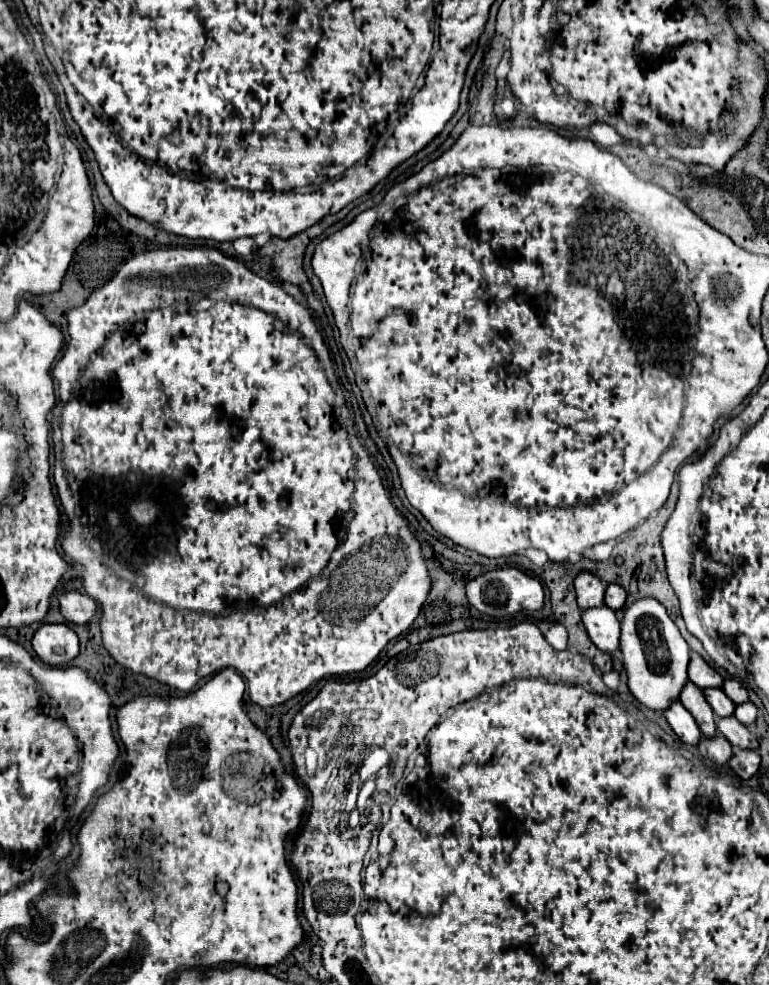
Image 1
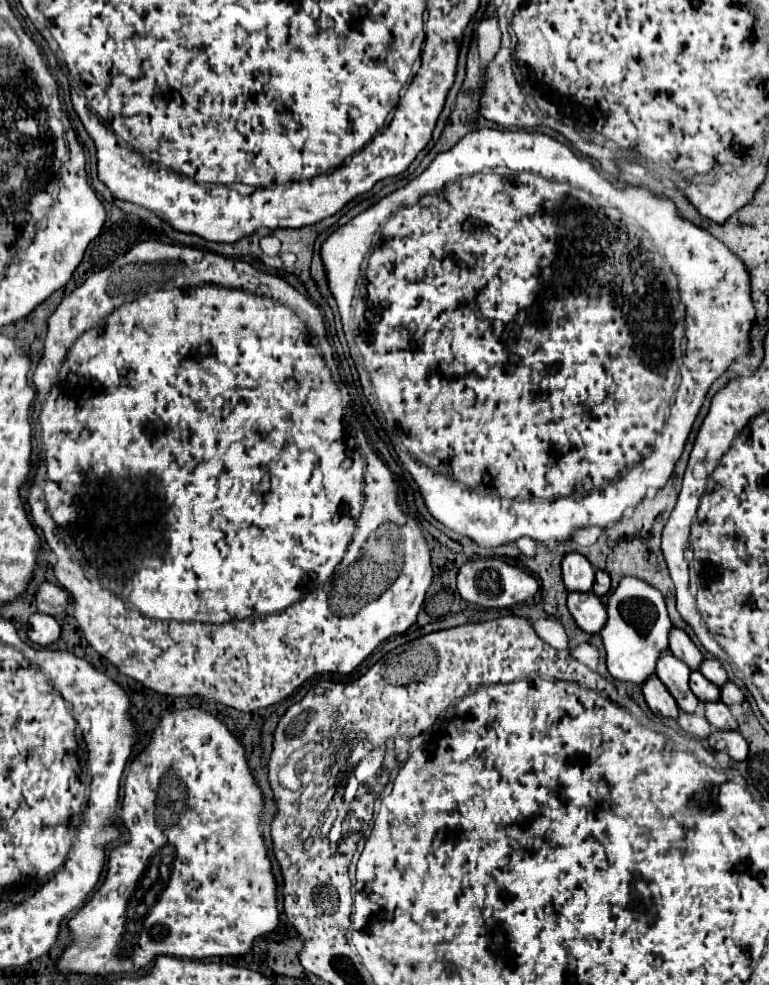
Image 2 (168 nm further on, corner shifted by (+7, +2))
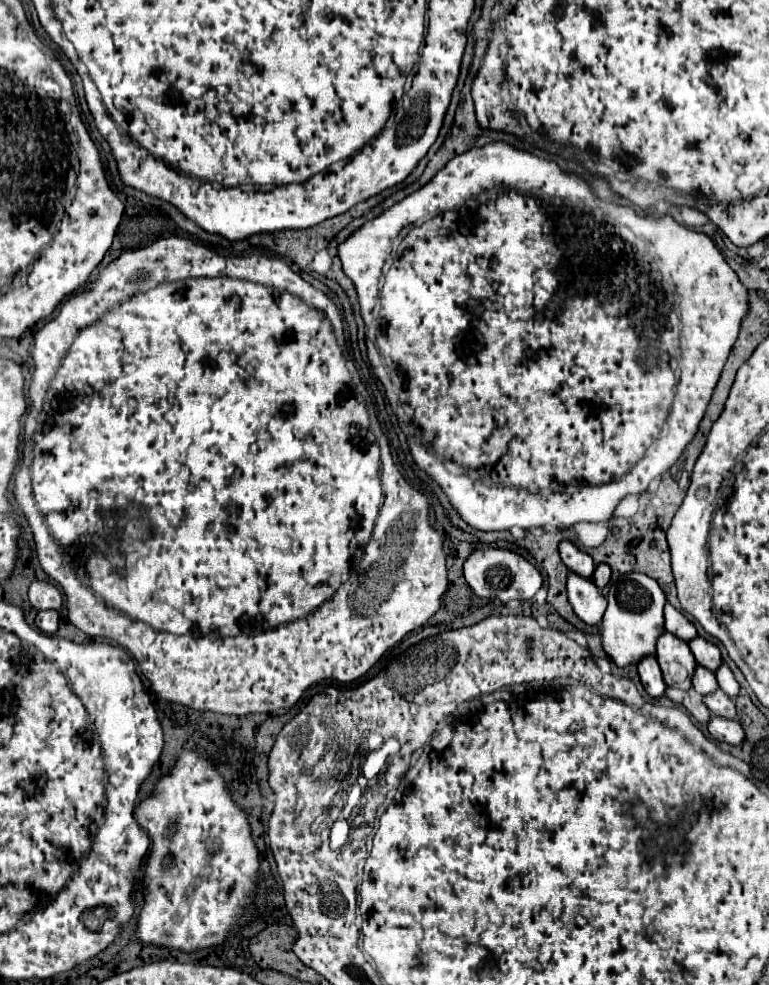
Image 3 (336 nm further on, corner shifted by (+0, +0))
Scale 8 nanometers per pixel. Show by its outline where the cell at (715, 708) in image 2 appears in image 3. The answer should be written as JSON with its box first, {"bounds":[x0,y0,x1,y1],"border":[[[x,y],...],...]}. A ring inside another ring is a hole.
{"bounds":[704,688,736,718],"border":[[[720,688],[714,690],[712,694],[704,696],[704,704],[710,708],[712,714],[716,716],[724,716],[724,718],[736,718],[736,708],[734,702],[730,700],[730,696],[726,696]]]}

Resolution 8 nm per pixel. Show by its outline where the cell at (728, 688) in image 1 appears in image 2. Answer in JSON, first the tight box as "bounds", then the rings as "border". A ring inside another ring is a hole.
{"bounds":[701,660,729,688],"border":[[[705,660],[705,662],[701,664],[701,674],[705,674],[707,680],[711,680],[713,684],[717,684],[719,688],[729,682],[729,676],[727,676],[727,672],[723,670],[723,666],[721,666],[719,660]]]}

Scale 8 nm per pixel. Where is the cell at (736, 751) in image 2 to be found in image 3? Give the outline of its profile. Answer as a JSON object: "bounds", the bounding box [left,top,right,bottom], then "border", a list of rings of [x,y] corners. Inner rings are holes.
{"bounds":[706,714,744,744],"border":[[[712,714],[710,720],[706,722],[706,728],[712,734],[712,738],[716,738],[720,742],[728,742],[728,744],[742,744],[744,742],[744,730],[738,720],[726,720],[722,716]]]}

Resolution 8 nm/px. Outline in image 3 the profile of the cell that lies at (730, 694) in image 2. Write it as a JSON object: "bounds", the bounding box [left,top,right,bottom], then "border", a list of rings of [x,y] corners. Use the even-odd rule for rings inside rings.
{"bounds":[716,664,740,698],"border":[[[722,664],[722,666],[716,670],[716,680],[718,680],[718,686],[720,686],[730,698],[734,698],[734,696],[738,694],[740,686],[738,686],[738,682],[734,680],[734,674],[732,674],[732,670],[730,670],[726,664]]]}

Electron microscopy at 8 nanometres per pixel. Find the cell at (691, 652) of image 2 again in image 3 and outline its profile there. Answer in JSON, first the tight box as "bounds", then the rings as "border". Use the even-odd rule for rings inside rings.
{"bounds":[664,602,696,642],"border":[[[666,602],[666,606],[664,606],[664,618],[668,622],[666,630],[672,632],[672,634],[676,634],[678,638],[682,638],[682,640],[688,642],[688,640],[692,640],[696,636],[694,624],[682,612],[678,612],[670,602]]]}

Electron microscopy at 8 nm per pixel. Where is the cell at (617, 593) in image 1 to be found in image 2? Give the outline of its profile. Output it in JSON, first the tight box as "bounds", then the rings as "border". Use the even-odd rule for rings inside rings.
{"bounds":[593,570,611,596],"border":[[[597,570],[597,574],[595,574],[595,584],[593,584],[593,592],[595,592],[597,596],[605,596],[609,590],[611,590],[609,574],[603,572],[603,570]]]}

